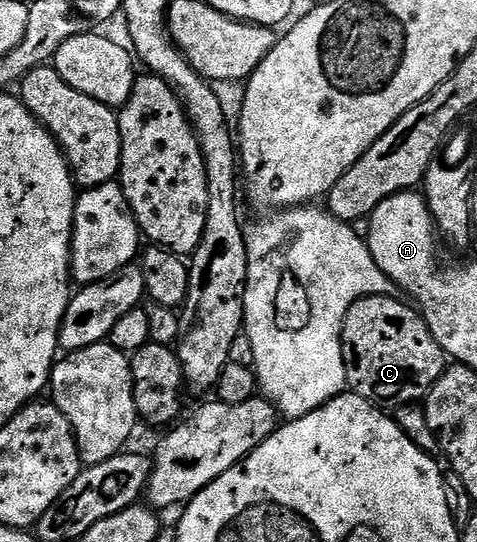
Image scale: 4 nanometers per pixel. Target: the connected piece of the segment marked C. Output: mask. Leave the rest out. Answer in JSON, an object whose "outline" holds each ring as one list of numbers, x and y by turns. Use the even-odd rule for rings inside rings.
{"outline":[[370,295,354,302,342,319,341,343,347,366,347,384,355,394,364,397,375,407,393,409,423,400,448,366,448,356,443,347,436,341,425,319,411,307,395,296]]}

